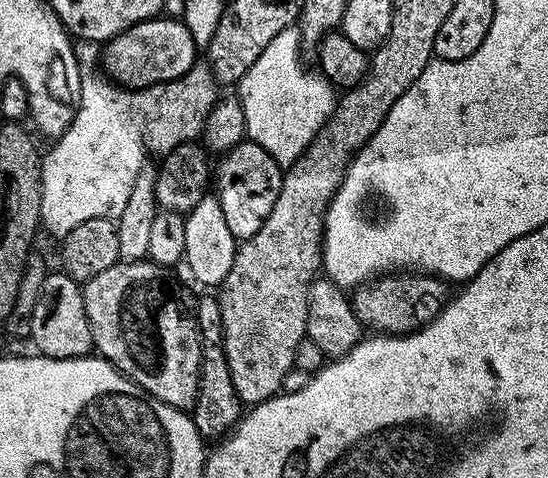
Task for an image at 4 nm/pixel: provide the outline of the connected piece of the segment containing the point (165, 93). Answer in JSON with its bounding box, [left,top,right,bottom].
[41,41,217,236]

